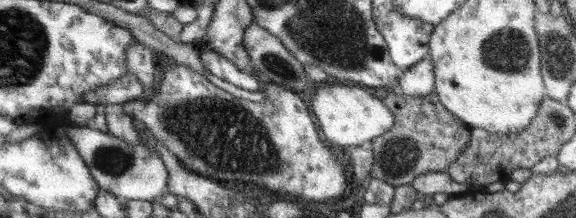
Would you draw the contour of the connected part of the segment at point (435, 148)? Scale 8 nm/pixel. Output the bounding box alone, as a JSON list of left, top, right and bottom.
[371,90,472,187]

